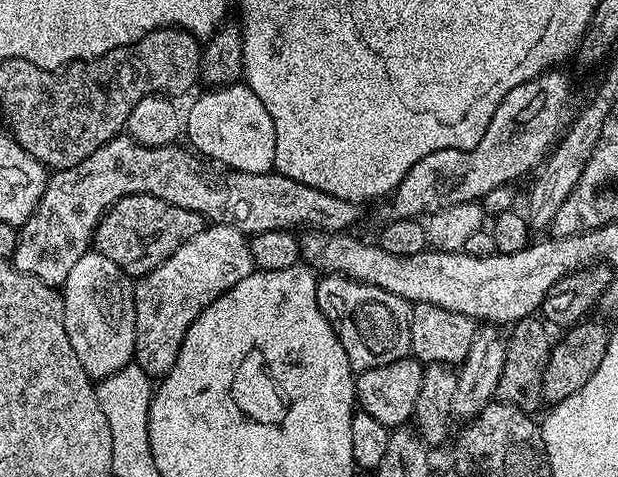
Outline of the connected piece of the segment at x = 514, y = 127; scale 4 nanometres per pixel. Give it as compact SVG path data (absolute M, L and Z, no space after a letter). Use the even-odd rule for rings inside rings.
M550 69L543 75L537 75L531 81L527 81L523 85L515 85L515 89L511 89L511 93L507 93L507 97L503 97L503 101L499 105L499 109L495 109L495 117L491 117L491 125L487 125L487 133L483 133L483 137L479 141L479 145L475 145L469 151L463 149L439 149L435 153L427 153L427 157L423 157L423 161L419 161L407 173L407 177L403 177L403 181L399 186L391 192L391 200L393 199L392 214L398 219L415 219L418 217L428 216L438 209L447 209L451 205L459 205L460 203L472 203L474 201L484 200L487 193L491 193L491 189L495 189L504 183L512 184L513 179L521 179L525 174L528 176L530 173L536 172L538 168L544 164L548 154L553 150L555 144L561 139L563 132L567 127L567 119L565 117L569 113L569 79L561 72L561 69Z

